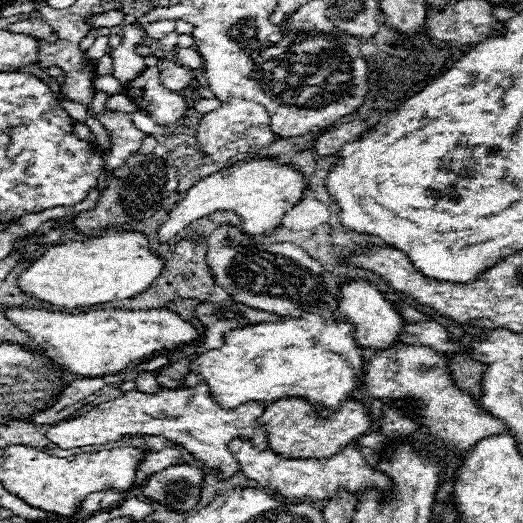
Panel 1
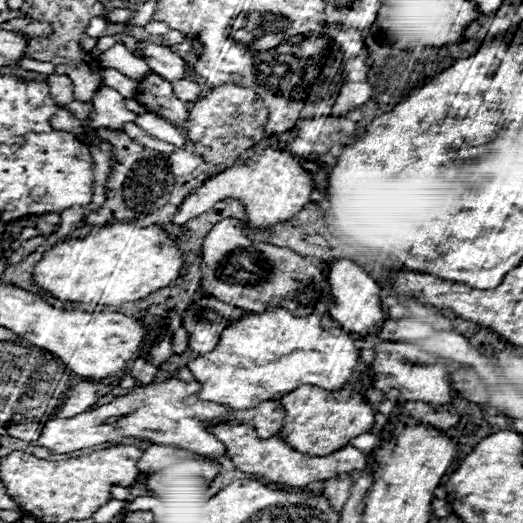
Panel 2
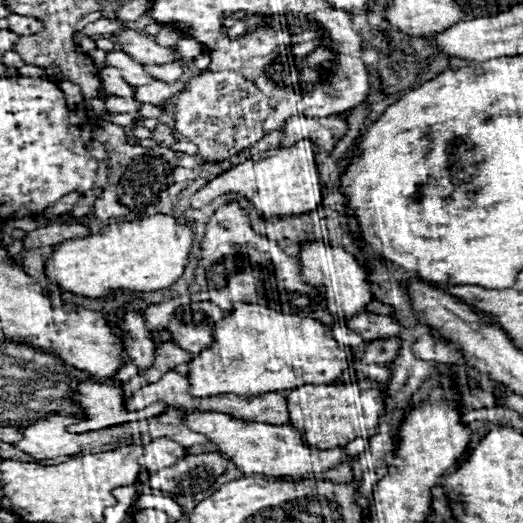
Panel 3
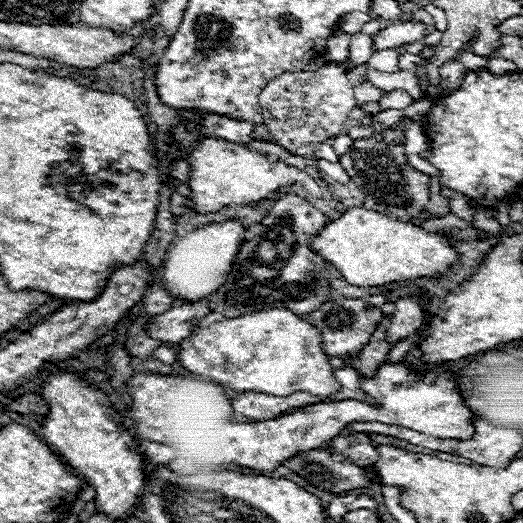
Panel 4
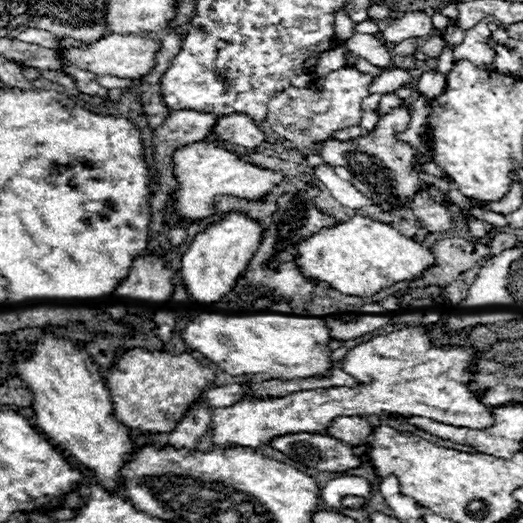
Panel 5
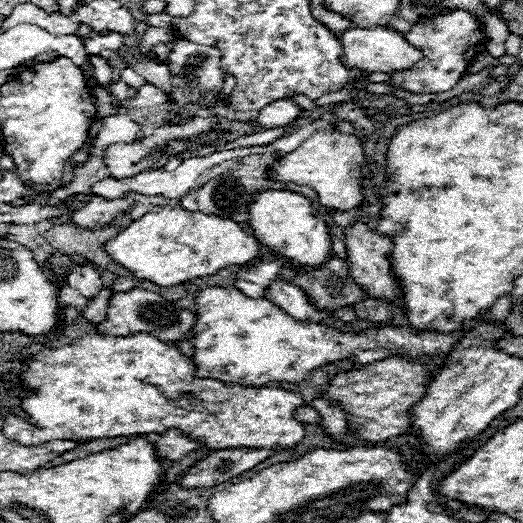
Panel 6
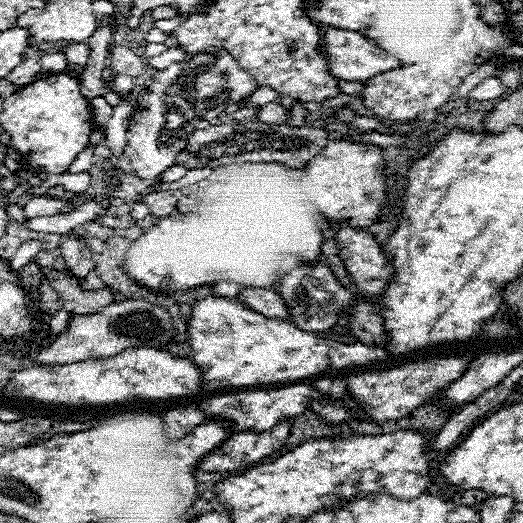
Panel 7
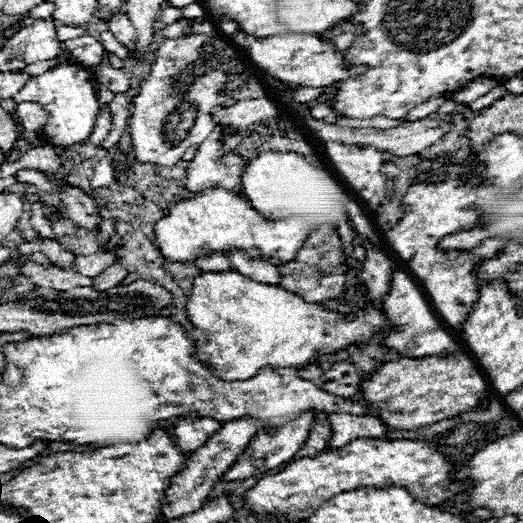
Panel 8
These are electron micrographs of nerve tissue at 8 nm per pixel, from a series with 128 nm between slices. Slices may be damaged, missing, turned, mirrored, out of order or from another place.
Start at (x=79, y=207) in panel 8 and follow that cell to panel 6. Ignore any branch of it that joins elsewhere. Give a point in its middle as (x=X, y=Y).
(x=89, y=283)

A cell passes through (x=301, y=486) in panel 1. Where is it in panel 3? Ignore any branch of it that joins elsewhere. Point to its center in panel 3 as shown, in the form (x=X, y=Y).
(x=254, y=448)

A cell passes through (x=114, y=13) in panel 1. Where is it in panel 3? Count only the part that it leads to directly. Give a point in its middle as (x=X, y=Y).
(x=133, y=10)

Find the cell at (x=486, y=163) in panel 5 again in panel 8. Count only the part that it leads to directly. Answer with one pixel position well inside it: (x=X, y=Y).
(x=68, y=94)

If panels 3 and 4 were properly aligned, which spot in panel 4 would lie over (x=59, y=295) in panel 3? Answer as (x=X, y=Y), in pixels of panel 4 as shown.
(x=463, y=295)

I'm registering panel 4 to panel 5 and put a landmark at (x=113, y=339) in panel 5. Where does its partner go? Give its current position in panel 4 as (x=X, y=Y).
(x=113, y=357)

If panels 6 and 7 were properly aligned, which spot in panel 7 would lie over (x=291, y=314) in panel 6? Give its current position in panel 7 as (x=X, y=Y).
(x=292, y=331)

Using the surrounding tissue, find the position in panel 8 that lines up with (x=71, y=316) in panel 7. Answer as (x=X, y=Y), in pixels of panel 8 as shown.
(x=79, y=293)

